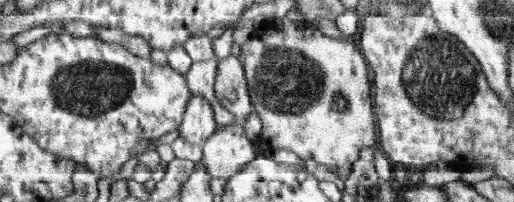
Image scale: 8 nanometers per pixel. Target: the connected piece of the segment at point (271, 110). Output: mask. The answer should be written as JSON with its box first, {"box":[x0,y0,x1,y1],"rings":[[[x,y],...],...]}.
{"box":[239,25,379,177],"rings":[[[267,25],[241,47],[239,60],[246,72],[253,106],[265,126],[263,140],[269,146],[292,150],[302,160],[314,160],[327,166],[329,172],[348,177],[353,164],[361,158],[361,150],[379,145],[371,68],[362,49],[347,38],[325,36],[313,26],[309,30],[280,32]]]}

